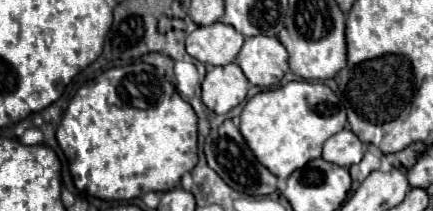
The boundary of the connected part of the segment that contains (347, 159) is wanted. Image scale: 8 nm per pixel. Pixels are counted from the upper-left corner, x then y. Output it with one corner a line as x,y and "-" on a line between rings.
343,129
323,145
323,159
339,167
351,167
359,163
363,159
363,153
363,143
351,129

